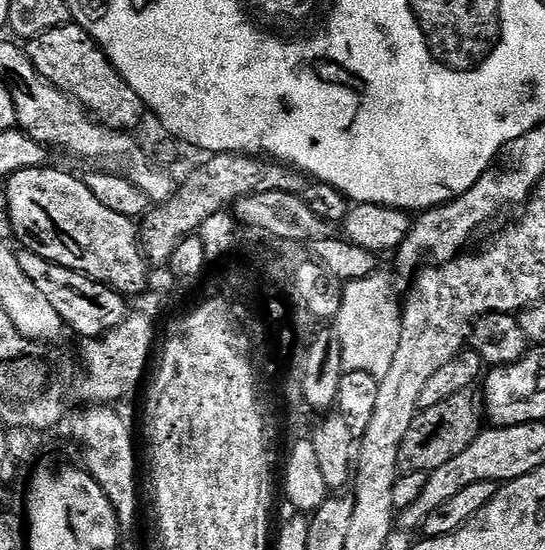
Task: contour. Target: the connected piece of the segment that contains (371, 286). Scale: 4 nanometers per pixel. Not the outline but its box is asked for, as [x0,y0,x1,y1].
[333,270,402,382]

